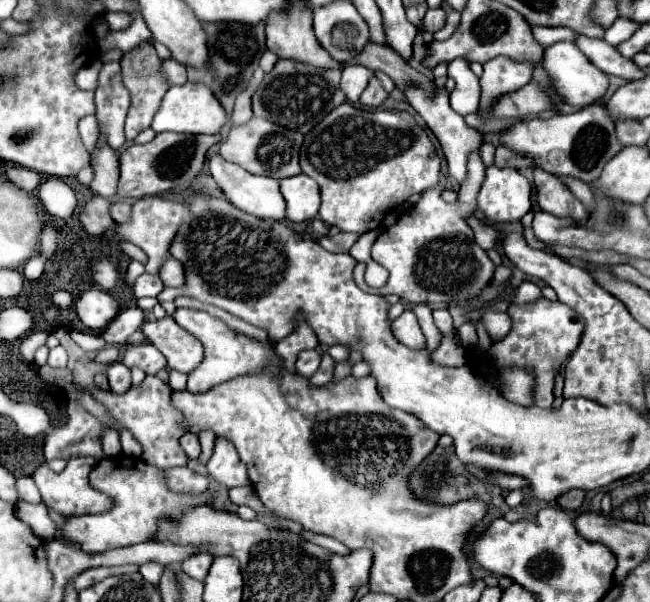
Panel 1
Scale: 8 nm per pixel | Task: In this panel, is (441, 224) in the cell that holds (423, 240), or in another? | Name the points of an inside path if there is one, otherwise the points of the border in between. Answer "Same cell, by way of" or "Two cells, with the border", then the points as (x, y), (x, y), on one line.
Same cell, by way of (420, 237), (427, 224)

